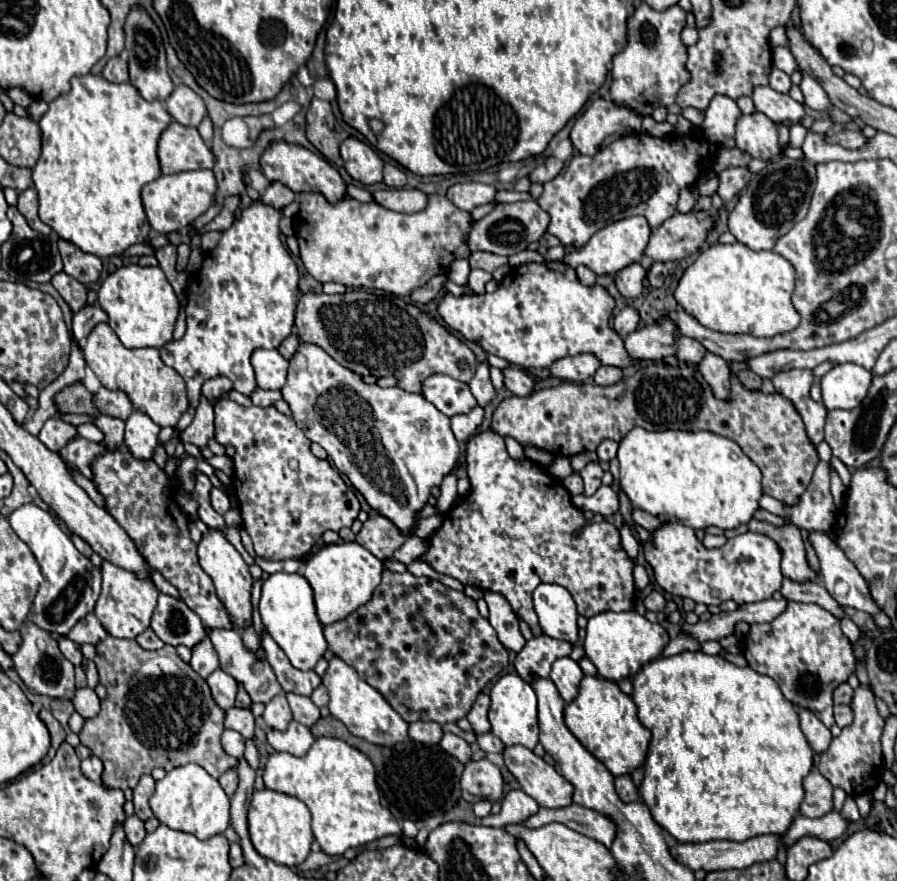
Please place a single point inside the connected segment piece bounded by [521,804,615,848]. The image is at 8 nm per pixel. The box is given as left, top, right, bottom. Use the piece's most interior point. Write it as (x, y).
(582, 820)

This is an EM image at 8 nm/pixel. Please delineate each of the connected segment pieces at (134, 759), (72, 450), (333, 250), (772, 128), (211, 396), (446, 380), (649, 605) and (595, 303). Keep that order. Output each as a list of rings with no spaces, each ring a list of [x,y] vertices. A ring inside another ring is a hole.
[[[107,636],[97,644],[95,664],[99,670],[99,680],[107,688],[107,698],[101,702],[101,712],[85,722],[79,738],[83,746],[103,760],[105,770],[101,780],[107,788],[135,788],[137,778],[151,774],[151,770],[157,766],[173,770],[177,766],[195,762],[203,766],[213,778],[219,778],[223,772],[237,768],[239,760],[225,754],[221,746],[225,712],[211,698],[207,682],[177,656],[173,646],[147,652],[135,640]],[[153,656],[173,658],[175,664],[187,674],[189,686],[163,686],[163,690],[157,686],[153,692],[131,690],[129,694],[129,684],[125,682],[131,680],[137,668]]]
[[[73,438],[67,446],[59,450],[59,456],[71,470],[79,470],[85,478],[93,480],[93,462],[105,454],[105,446],[85,440],[85,438]]]
[[[303,192],[301,212],[295,220],[301,260],[307,272],[321,284],[341,282],[347,288],[385,290],[399,298],[423,286],[431,274],[445,274],[453,260],[467,258],[467,230],[471,216],[459,210],[447,196],[431,194],[423,212],[401,214],[375,202],[361,204],[355,198],[331,206],[321,194]]]
[[[759,112],[751,116],[741,116],[737,122],[737,148],[761,160],[777,156],[781,152],[777,144],[777,126]]]
[[[211,378],[211,380],[207,380],[207,382],[203,384],[201,394],[203,394],[211,404],[215,404],[217,400],[225,398],[225,396],[231,392],[231,388],[233,388],[233,384],[231,384],[229,378]]]
[[[445,374],[429,376],[423,382],[421,396],[449,418],[457,414],[467,414],[477,406],[477,400],[473,398],[469,386]]]
[[[653,590],[649,596],[645,596],[643,604],[645,604],[647,610],[657,612],[657,610],[663,610],[663,606],[665,606],[665,598],[663,598],[661,592],[655,592],[655,590]]]
[[[565,262],[511,268],[493,294],[455,296],[445,292],[437,306],[449,330],[477,342],[487,354],[495,354],[525,370],[547,368],[551,362],[575,354],[593,354],[601,364],[617,368],[637,364],[627,358],[623,340],[609,326],[613,308],[615,302],[605,288],[599,284],[591,288],[583,286],[575,270]]]

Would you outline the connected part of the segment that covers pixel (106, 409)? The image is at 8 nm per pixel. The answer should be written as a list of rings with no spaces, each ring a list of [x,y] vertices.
[[[99,388],[93,394],[93,406],[99,410],[99,414],[105,414],[111,418],[121,418],[121,420],[127,420],[129,414],[133,412],[133,406],[123,392],[107,390],[107,388]]]

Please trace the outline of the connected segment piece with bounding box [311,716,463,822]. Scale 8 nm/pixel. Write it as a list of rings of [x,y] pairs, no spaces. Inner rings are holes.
[[[335,716],[319,718],[315,726],[311,726],[313,736],[333,736],[341,738],[347,744],[363,750],[371,760],[377,770],[377,784],[383,794],[383,800],[391,814],[403,822],[403,820],[427,820],[431,816],[439,816],[449,812],[453,806],[457,806],[461,798],[461,788],[459,788],[459,778],[463,774],[463,764],[447,754],[441,746],[427,746],[427,744],[413,744],[411,740],[397,744],[393,748],[383,748],[377,744],[371,744],[363,738],[353,736],[343,722],[339,722]]]

